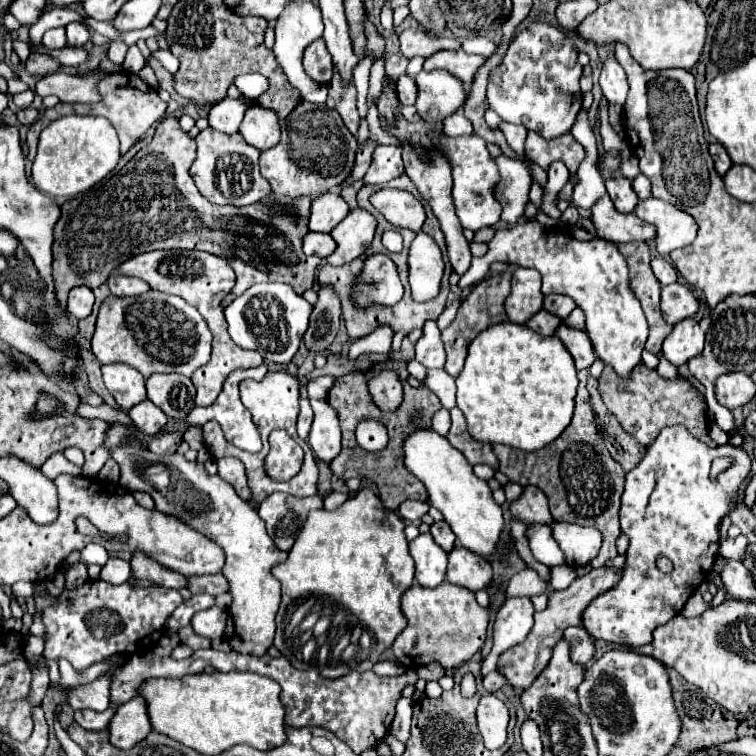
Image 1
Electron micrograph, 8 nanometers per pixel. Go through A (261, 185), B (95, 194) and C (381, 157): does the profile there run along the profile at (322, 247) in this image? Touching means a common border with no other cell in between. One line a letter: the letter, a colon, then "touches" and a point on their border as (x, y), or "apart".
A: apart
B: touches (304, 252)
C: apart

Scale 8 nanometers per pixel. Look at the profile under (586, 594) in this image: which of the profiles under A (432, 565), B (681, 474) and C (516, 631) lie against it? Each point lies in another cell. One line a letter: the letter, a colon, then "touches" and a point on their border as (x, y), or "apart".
A: apart
B: touches (600, 594)
C: touches (518, 642)

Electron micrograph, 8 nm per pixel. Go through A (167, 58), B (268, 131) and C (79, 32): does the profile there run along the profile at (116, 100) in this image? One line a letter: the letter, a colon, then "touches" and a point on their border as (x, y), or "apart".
A: apart
B: apart
C: apart

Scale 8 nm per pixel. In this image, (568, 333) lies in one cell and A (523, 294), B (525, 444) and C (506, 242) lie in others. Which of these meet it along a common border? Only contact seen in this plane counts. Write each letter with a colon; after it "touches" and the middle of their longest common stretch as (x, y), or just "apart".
A: apart
B: touches (567, 351)
C: touches (591, 343)

